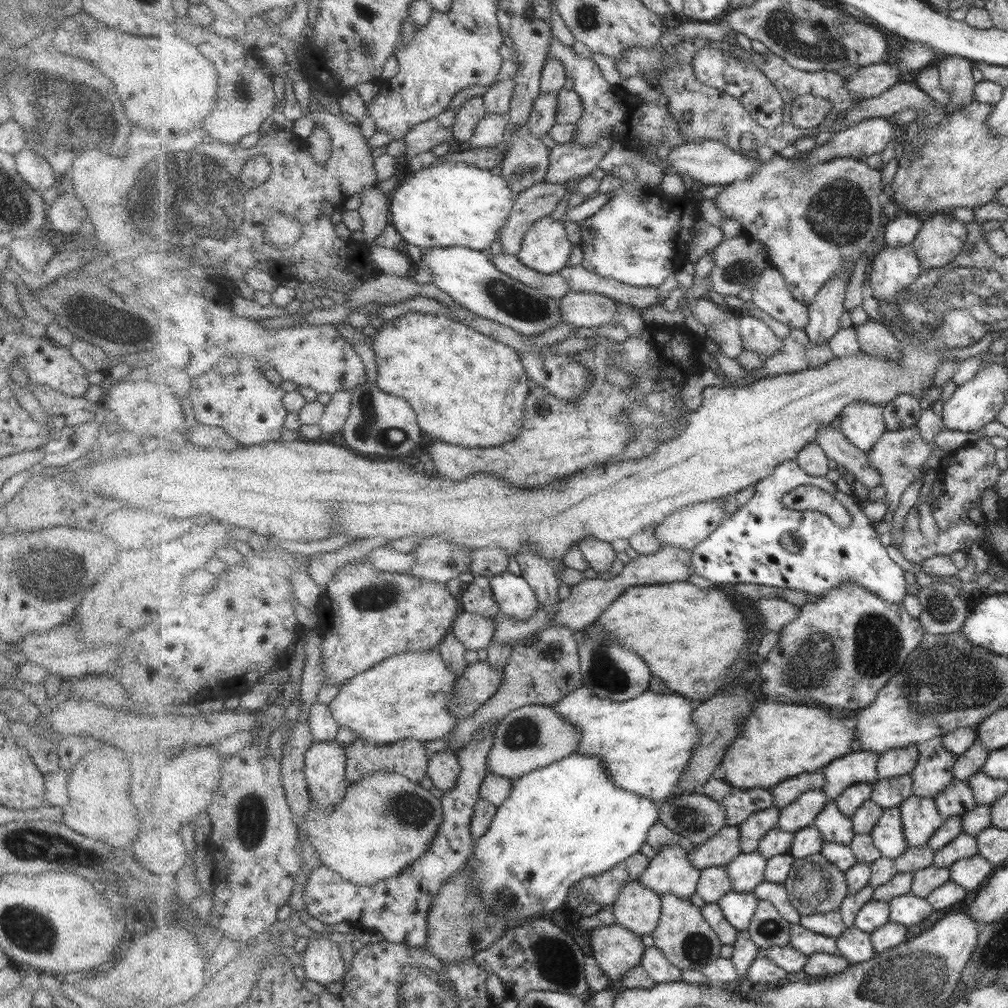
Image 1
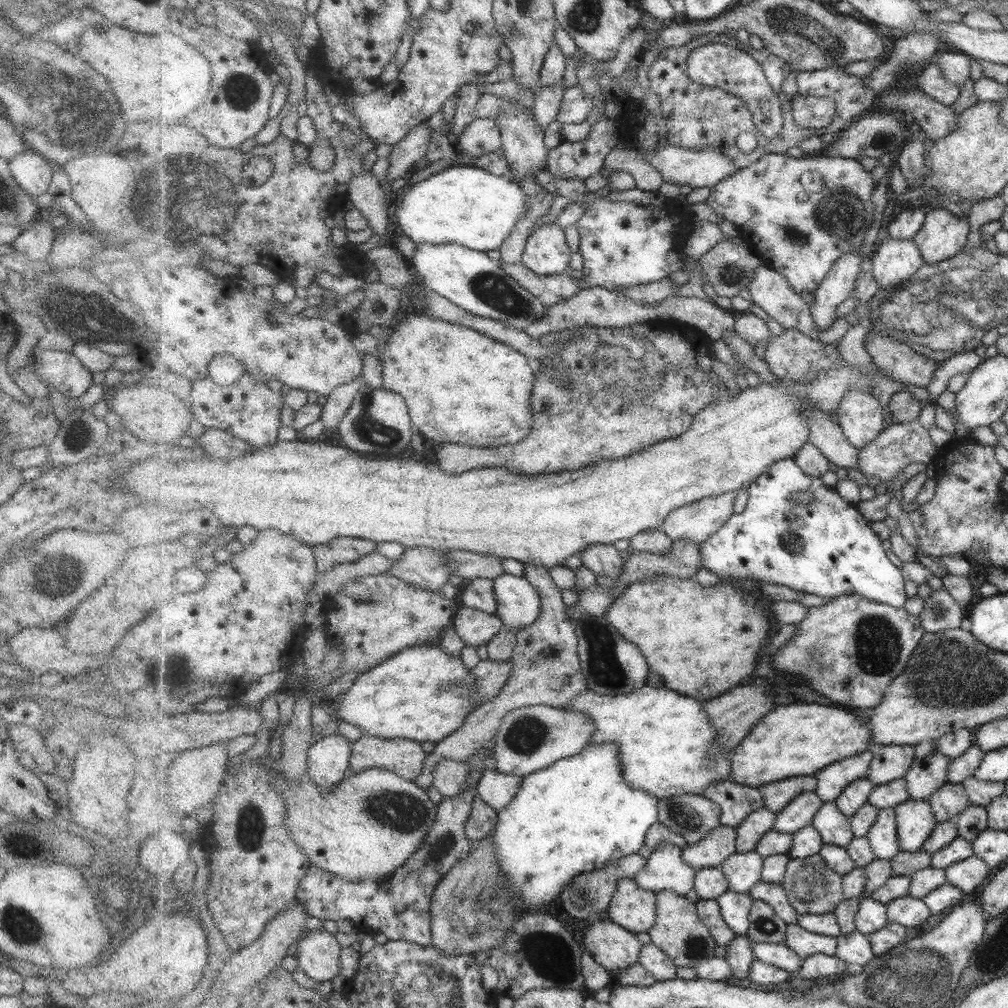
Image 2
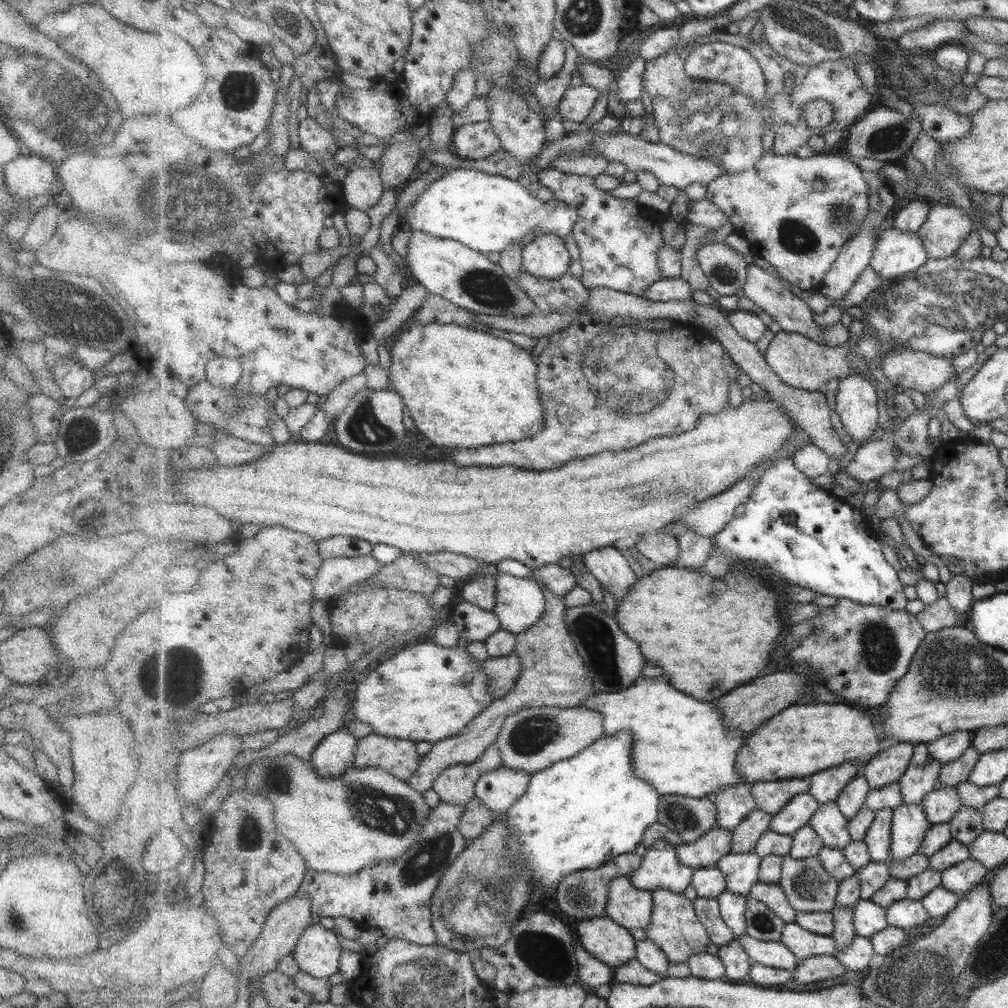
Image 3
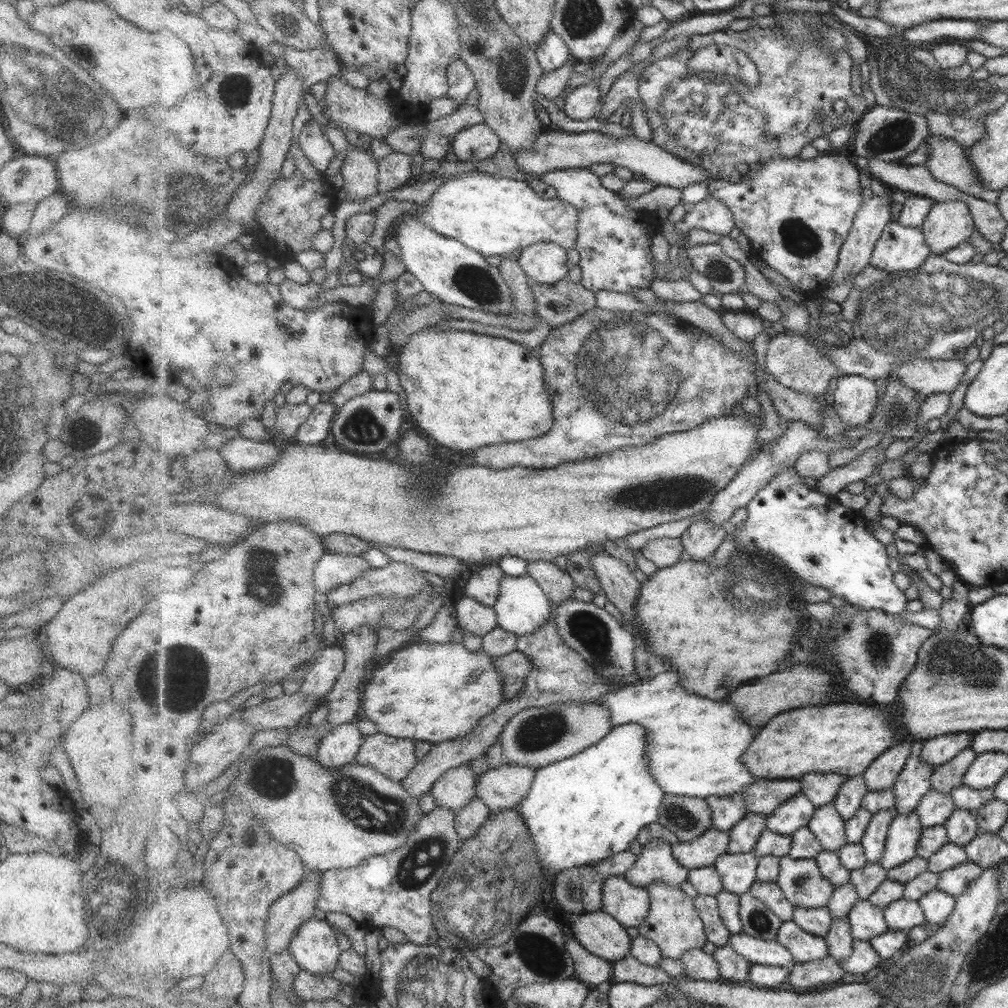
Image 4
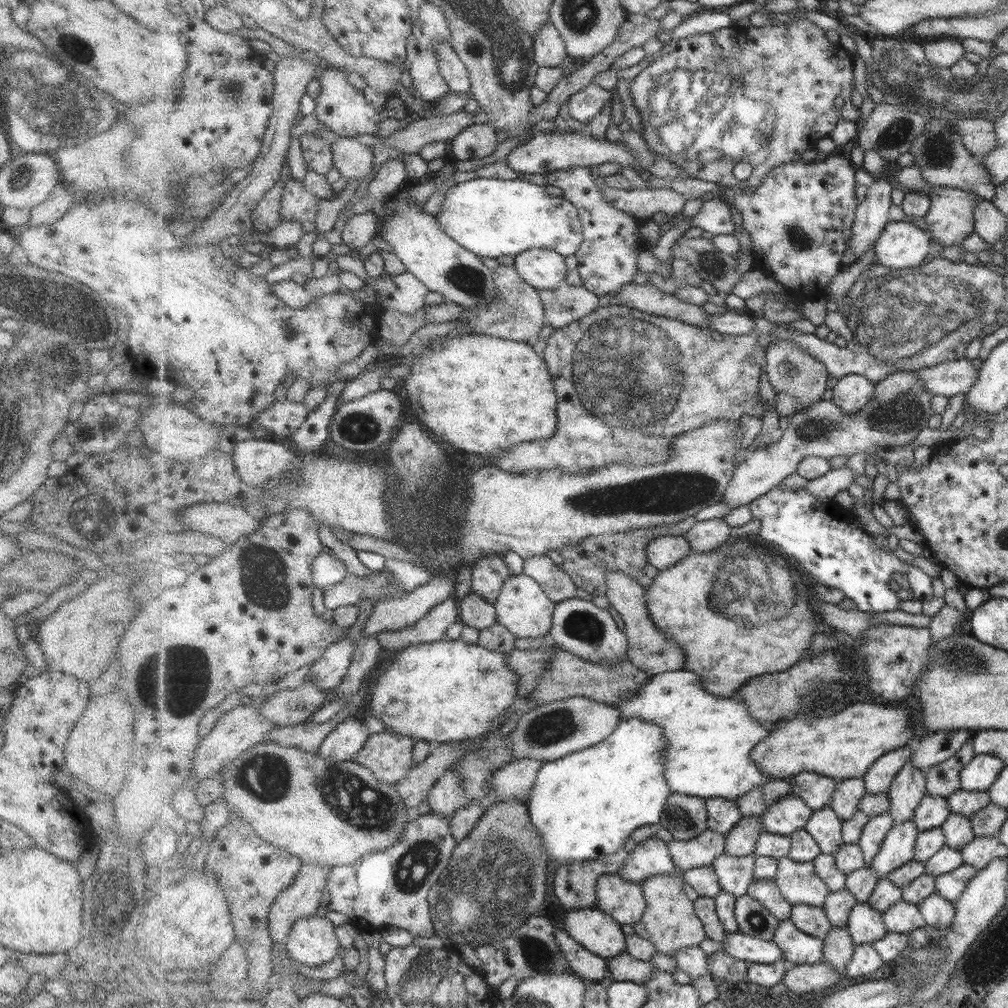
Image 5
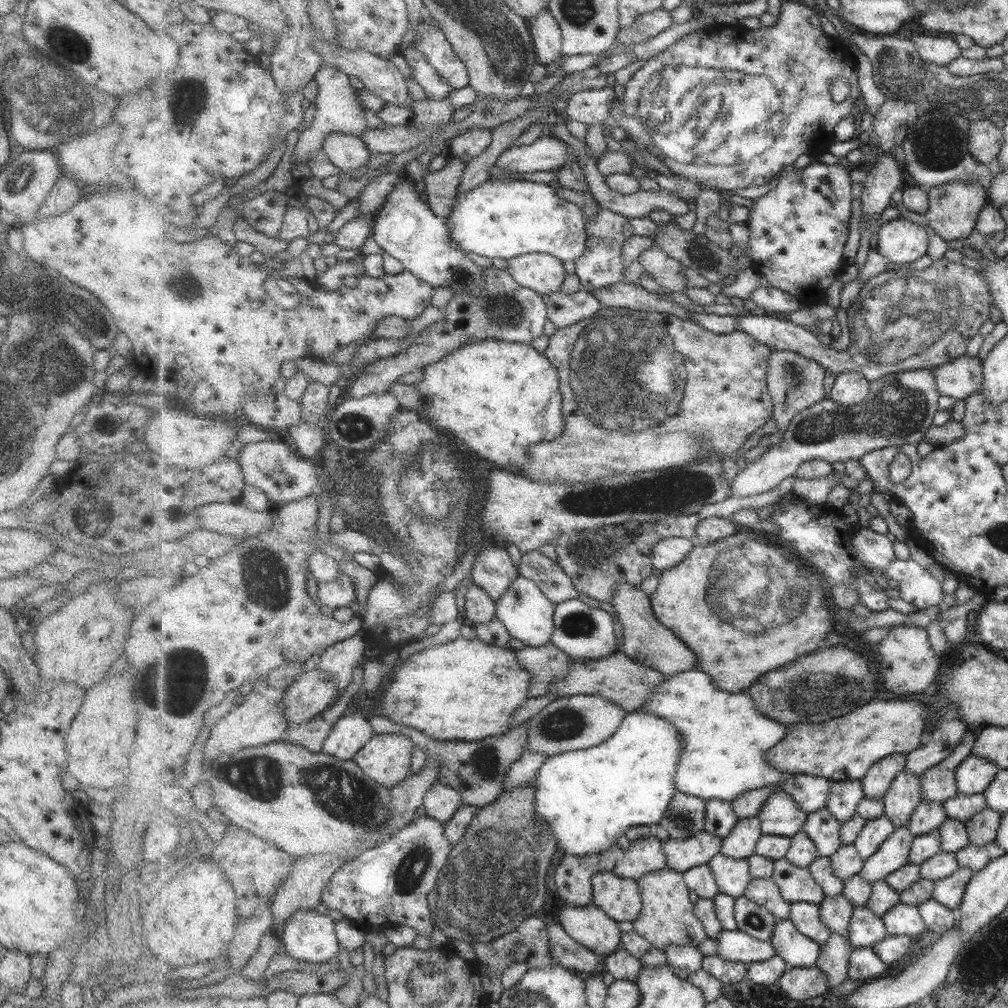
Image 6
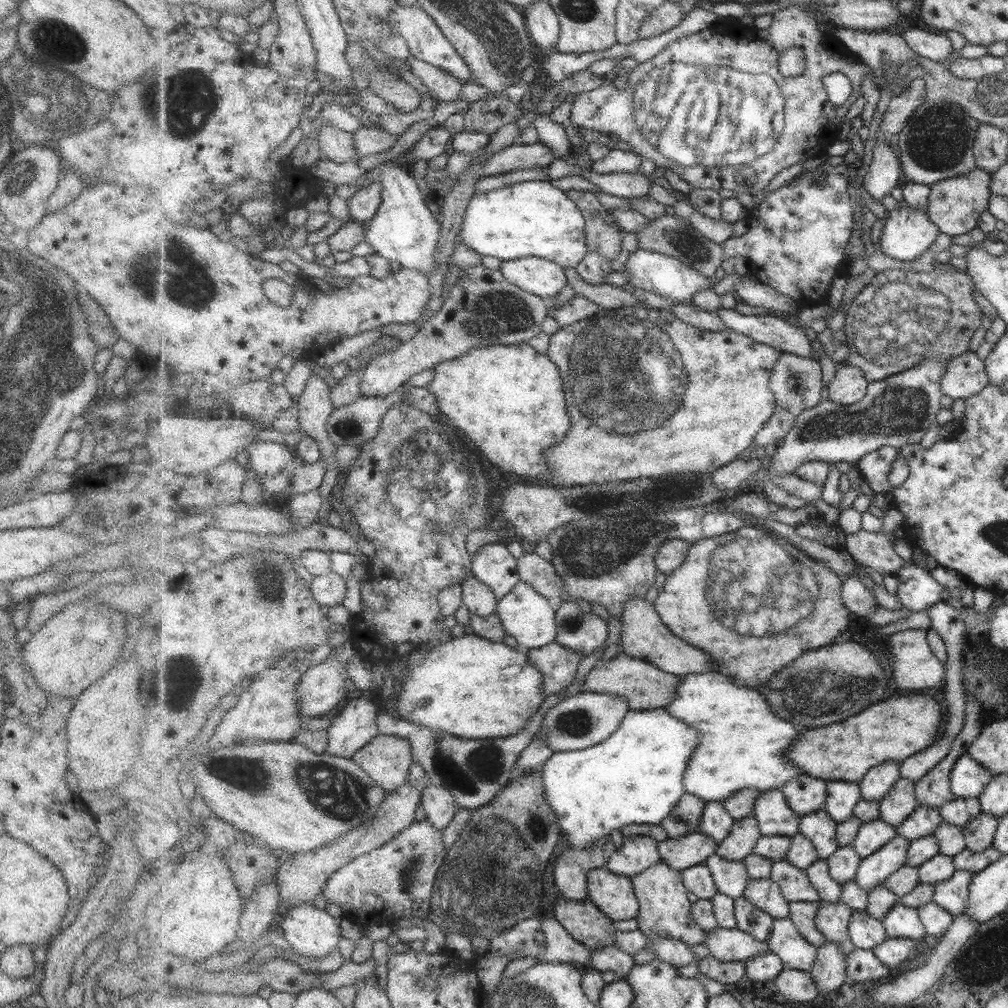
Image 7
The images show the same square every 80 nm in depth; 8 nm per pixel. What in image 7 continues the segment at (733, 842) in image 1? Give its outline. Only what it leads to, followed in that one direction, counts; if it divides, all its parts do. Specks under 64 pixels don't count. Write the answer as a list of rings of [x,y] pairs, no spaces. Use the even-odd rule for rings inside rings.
[[[701,830],[658,843],[658,851],[662,860],[678,871],[705,864],[709,857],[717,852],[717,849],[717,841]]]

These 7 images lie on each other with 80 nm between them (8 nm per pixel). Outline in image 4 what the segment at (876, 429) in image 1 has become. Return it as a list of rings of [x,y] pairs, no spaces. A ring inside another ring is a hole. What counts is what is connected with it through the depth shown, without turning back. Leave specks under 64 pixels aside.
[[[851,375],[837,378],[834,406],[852,427],[864,427],[872,419],[879,400],[878,386],[869,377]]]

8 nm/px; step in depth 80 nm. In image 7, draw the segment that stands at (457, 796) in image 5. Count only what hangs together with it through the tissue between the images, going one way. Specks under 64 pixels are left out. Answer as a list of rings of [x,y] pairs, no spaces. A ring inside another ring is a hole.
[[[431,784],[424,789],[422,807],[426,812],[426,819],[441,831],[449,826],[459,809],[453,794],[440,786]]]

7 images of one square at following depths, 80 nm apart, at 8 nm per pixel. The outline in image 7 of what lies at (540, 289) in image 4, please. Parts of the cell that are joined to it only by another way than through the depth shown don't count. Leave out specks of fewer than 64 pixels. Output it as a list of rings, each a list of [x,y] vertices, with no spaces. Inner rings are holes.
[[[576,296],[572,302],[568,302],[556,308],[556,300],[551,297],[546,300],[551,316],[560,327],[567,327],[571,324],[580,322],[585,318],[595,316],[601,307],[596,302],[584,296]]]

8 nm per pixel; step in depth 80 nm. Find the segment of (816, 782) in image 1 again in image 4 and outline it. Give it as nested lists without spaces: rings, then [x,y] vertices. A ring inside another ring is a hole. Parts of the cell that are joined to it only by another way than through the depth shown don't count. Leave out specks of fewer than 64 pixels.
[[[757,779],[749,788],[745,788],[743,793],[749,804],[749,813],[769,816],[773,815],[783,802],[801,793],[801,783],[798,779]]]

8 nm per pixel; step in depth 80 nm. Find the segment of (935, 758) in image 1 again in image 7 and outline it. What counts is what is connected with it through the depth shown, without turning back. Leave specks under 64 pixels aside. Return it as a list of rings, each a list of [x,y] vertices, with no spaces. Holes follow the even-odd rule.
[[[901,778],[892,791],[881,801],[880,819],[894,827],[901,826],[919,807],[916,784],[908,778]]]

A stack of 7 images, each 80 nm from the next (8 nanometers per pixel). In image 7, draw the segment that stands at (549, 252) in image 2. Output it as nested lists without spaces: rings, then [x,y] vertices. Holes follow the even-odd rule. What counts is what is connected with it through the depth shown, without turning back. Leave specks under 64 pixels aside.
[[[539,257],[503,261],[500,270],[511,284],[545,300],[560,295],[569,283],[563,267]]]

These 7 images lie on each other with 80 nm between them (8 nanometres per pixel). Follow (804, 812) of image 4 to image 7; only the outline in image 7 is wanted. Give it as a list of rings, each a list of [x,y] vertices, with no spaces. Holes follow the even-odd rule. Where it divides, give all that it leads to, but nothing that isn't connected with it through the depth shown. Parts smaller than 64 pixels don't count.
[[[782,790],[765,791],[757,798],[755,814],[762,836],[795,836],[800,832],[800,818],[789,807]]]

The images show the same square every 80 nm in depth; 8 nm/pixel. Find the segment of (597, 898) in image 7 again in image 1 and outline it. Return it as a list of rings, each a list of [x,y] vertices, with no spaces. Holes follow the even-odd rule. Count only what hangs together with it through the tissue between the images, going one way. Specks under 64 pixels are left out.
[[[639,880],[628,882],[614,904],[617,923],[639,936],[652,932],[660,923],[662,913],[661,894],[645,888]]]

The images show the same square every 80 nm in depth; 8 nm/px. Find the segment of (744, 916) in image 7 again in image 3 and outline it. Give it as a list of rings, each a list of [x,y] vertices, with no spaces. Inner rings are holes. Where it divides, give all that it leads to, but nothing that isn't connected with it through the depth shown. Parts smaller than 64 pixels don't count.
[[[749,895],[745,913],[749,936],[757,940],[780,941],[787,923],[775,914],[767,904]]]

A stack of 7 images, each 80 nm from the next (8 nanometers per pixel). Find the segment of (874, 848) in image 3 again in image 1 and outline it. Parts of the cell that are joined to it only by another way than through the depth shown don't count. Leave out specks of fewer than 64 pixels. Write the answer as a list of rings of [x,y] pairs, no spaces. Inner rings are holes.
[[[887,808],[878,826],[873,829],[872,837],[875,846],[879,847],[885,858],[899,858],[907,849],[911,848],[905,838],[904,824],[902,823],[901,808]]]

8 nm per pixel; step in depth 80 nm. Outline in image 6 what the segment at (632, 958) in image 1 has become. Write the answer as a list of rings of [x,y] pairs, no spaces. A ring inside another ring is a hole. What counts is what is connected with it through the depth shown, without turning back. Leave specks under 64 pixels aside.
[[[594,902],[587,906],[565,904],[559,923],[577,942],[603,958],[622,948],[619,924]]]

